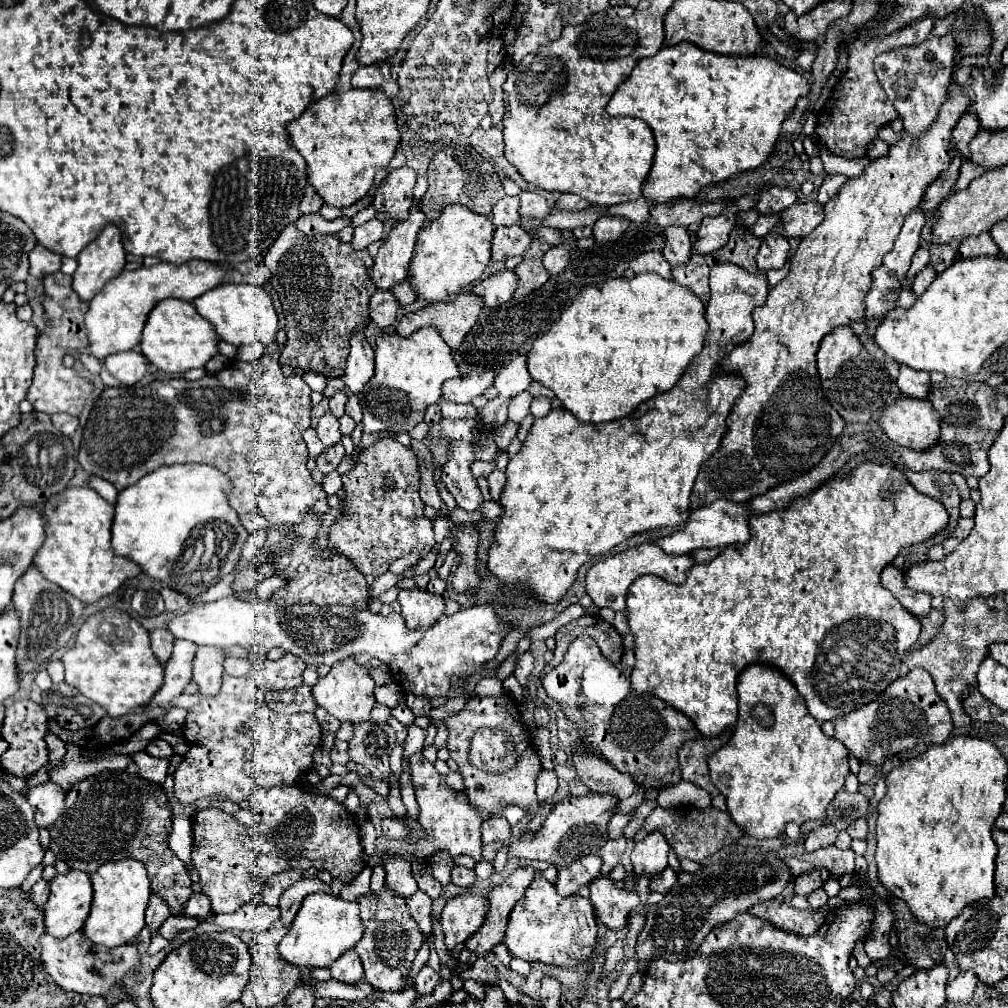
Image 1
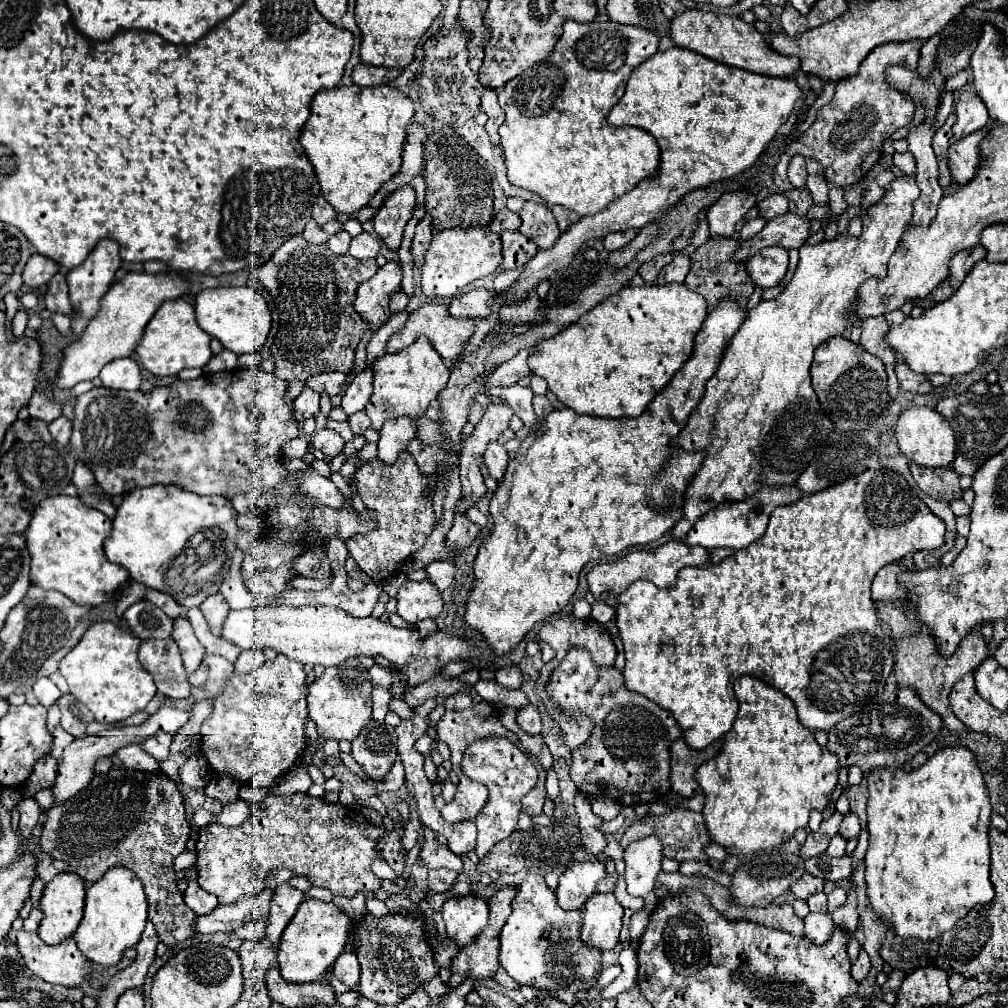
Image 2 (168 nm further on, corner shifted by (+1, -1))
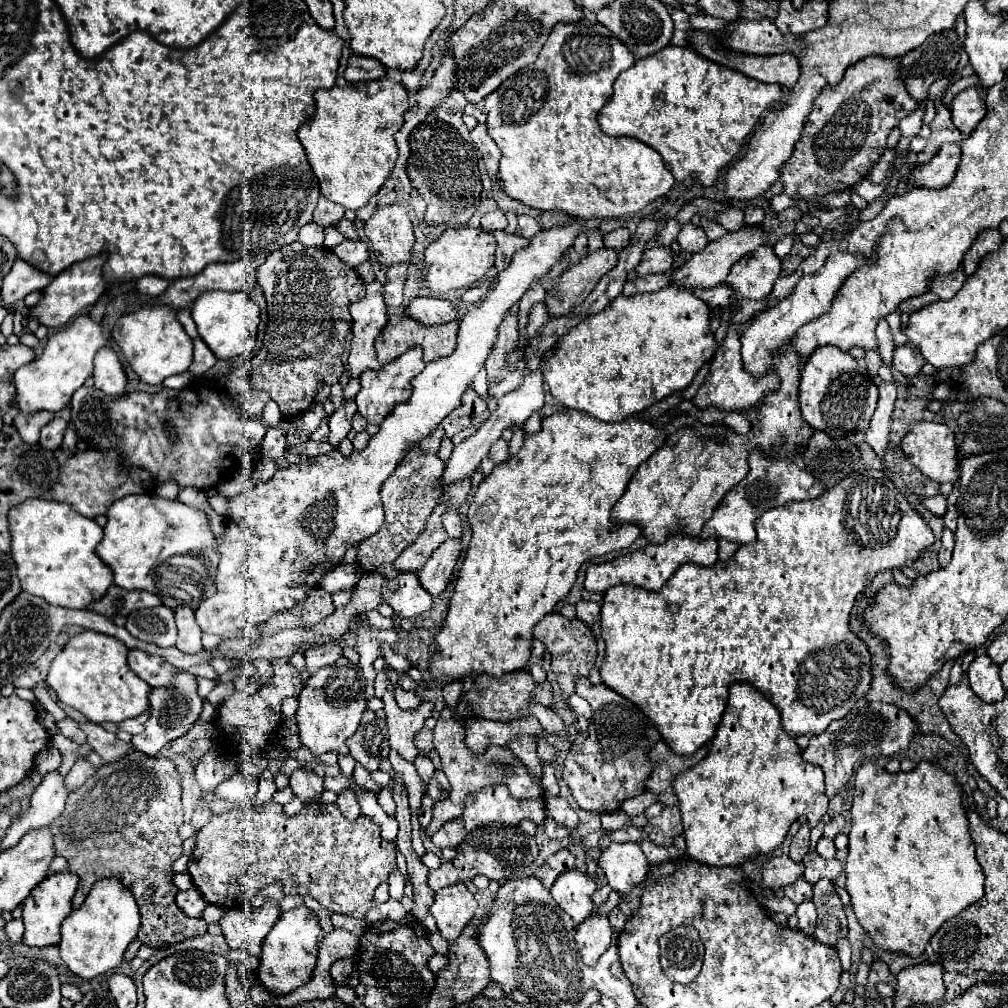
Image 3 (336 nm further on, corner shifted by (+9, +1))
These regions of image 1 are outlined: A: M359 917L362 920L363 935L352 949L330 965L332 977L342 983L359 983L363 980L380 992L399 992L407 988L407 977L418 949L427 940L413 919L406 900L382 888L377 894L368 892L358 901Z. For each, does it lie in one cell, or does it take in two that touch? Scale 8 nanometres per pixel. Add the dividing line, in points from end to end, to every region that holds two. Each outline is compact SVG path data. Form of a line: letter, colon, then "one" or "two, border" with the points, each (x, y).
A: two, border (353, 948), (363, 968), (363, 979)

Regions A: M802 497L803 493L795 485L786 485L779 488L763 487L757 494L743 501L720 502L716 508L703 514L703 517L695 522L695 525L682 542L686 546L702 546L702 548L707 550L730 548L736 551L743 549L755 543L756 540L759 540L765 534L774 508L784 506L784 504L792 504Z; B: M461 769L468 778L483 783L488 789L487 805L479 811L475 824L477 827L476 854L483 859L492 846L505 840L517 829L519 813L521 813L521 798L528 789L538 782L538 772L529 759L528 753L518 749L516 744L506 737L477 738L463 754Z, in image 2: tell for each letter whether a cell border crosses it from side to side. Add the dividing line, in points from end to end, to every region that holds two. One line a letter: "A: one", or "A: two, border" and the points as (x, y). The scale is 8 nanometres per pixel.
A: one
B: one

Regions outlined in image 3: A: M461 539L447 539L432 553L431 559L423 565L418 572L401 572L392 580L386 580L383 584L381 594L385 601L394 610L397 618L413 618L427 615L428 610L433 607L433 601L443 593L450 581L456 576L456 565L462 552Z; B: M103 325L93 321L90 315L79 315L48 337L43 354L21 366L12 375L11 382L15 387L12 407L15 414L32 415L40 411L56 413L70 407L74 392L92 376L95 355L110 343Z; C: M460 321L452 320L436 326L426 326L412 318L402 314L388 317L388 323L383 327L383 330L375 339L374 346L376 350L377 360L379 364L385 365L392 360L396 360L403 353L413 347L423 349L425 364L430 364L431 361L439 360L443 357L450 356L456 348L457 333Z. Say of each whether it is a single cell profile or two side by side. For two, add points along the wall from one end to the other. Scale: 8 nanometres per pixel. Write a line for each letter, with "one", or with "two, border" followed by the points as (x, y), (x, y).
A: two, border (416, 572), (419, 582), (434, 598)
B: one
C: one

